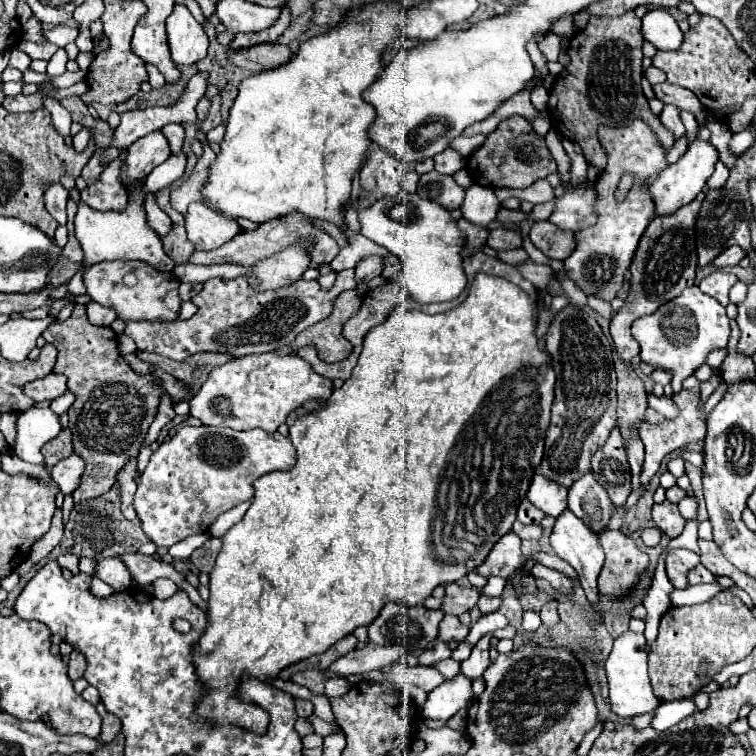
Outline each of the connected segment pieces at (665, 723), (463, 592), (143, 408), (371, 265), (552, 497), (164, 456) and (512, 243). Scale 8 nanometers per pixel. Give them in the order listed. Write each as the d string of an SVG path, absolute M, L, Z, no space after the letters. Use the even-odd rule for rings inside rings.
M684 698L684 700L670 700L670 702L662 702L656 710L656 716L652 718L652 726L658 730L668 730L674 724L678 724L680 720L684 720L686 716L690 716L692 712L698 712L696 702L692 698Z
M448 584L446 586L446 596L444 596L444 602L440 606L440 610L444 614L454 614L454 616L460 616L468 610L472 610L478 602L478 590L476 588L464 588L464 586L458 586L458 584Z
M74 304L72 316L66 322L52 322L42 336L58 348L58 360L52 372L64 374L68 378L68 390L76 396L76 402L68 412L68 428L74 436L74 452L86 462L86 468L72 498L74 502L84 502L108 492L116 474L124 468L122 464L126 464L128 458L138 456L138 448L156 416L160 394L168 392L172 402L178 402L186 396L186 388L160 368L150 376L134 374L118 352L112 328L90 324L84 304ZM122 384L136 392L122 392Z
M366 256L366 258L362 258L358 262L358 266L356 266L356 282L380 276L382 268L384 268L384 258L382 256Z
M536 474L532 478L530 490L528 490L528 500L540 508L548 516L560 516L560 512L566 510L566 494L568 490L562 488L560 484L554 484L552 480Z
M182 426L170 440L162 442L162 444L158 446L158 450L152 454L152 458L150 458L146 470L142 472L142 476L140 476L140 480L138 480L138 490L136 490L136 494L134 494L134 508L136 508L136 512L138 512L138 518L140 518L140 522L142 522L142 530L146 532L146 536L148 536L156 546L166 546L166 548L168 548L168 546L172 546L174 542L184 540L186 536L208 532L208 528L216 522L216 518L218 518L220 514L224 514L224 512L230 510L232 506L242 504L242 502L246 502L246 500L250 500L250 498L254 496L252 484L254 484L256 478L260 478L260 476L264 476L264 474L268 474L268 472L272 472L272 470L286 470L286 468L290 468L292 464L294 464L294 448L292 448L290 440L284 438L284 436L278 434L278 432L274 432L274 434L270 434L270 432L266 432L266 430L238 432L238 430L224 428L224 426L218 426L218 428L216 428L216 426Z
M500 226L500 228L496 228L496 230L490 230L486 244L488 244L490 248L494 248L494 250L508 250L508 248L518 248L518 246L522 246L522 238L520 238L514 230Z

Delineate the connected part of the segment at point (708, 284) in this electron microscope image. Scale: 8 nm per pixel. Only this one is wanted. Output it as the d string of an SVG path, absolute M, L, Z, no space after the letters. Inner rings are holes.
M716 270L712 274L708 274L700 284L700 290L712 298L716 298L720 304L730 304L728 300L728 290L738 282L738 276L732 272L724 272L724 270Z

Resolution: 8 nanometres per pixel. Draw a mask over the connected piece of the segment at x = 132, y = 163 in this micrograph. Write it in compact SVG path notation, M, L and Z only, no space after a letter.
M154 130L142 140L136 140L128 148L126 168L122 170L122 184L126 184L126 180L140 180L148 176L168 156L170 156L170 148L162 130Z

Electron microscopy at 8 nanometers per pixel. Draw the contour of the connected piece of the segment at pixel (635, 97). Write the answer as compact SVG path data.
M632 10L624 12L622 16L592 16L588 20L588 26L572 36L572 40L568 44L570 64L560 72L560 76L556 78L556 82L550 90L548 114L550 114L552 128L558 134L562 134L564 138L580 144L588 166L594 166L598 170L604 170L604 166L606 166L606 154L600 150L600 142L596 136L600 124L624 126L624 124L628 124L628 120L644 118L646 124L650 124L654 128L654 132L658 132L658 138L662 140L662 144L666 144L666 148L670 148L674 144L674 134L650 110L648 100L646 100L642 86L640 86L640 80L642 80L642 42L644 42L644 38L642 38L642 30L640 30L640 18Z

